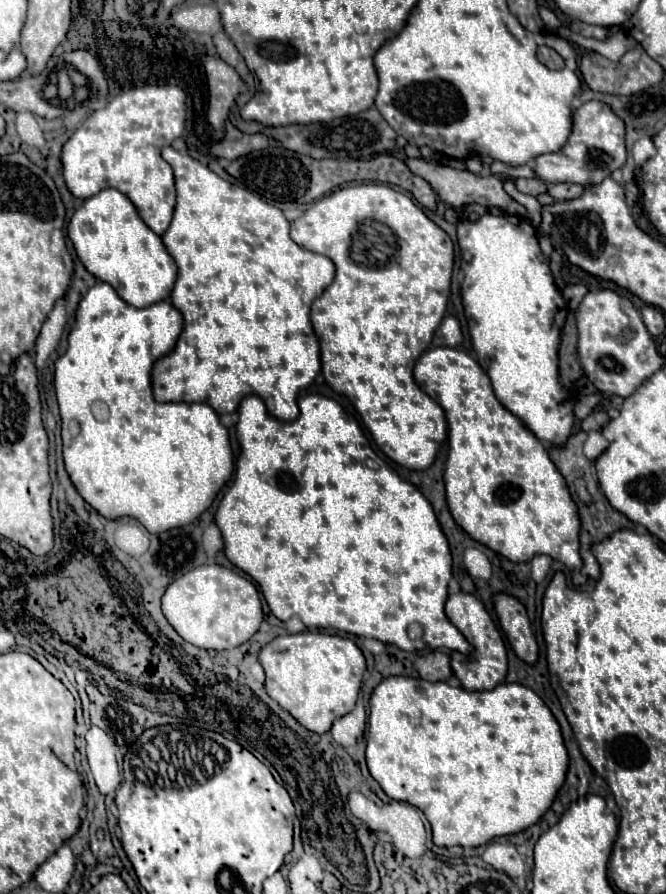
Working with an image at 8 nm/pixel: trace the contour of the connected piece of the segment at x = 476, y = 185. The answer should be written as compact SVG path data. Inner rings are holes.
M409 158L407 160L407 168L413 174L421 176L423 180L427 180L433 186L433 190L439 194L439 198L445 204L453 206L453 208L461 208L461 206L467 206L467 204L481 204L481 206L487 206L487 208L497 206L497 208L507 210L509 204L513 202L511 196L503 190L503 180L493 176L493 174L487 174L487 176L473 174L469 170L457 170L457 168L451 168L451 166L433 164L433 162L427 162L423 158Z

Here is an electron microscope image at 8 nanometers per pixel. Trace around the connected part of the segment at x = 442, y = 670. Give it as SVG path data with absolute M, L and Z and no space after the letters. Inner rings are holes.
M431 650L431 652L427 652L427 654L417 656L415 668L417 668L417 672L419 672L419 676L421 676L423 680L431 680L431 682L449 680L449 678L453 676L451 658L449 658L449 654L443 652L443 650Z

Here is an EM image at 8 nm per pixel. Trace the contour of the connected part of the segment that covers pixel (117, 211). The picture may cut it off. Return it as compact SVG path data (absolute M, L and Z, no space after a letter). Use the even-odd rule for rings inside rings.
M105 188L99 194L87 198L81 208L75 210L71 222L69 222L69 238L77 250L79 260L83 262L83 266L99 280L115 286L117 294L131 306L135 308L145 308L151 304L157 304L161 300L167 300L173 284L177 280L177 266L175 260L171 258L171 254L167 252L167 248L163 246L161 236L157 236L137 214L137 208L133 206L133 202L121 194L115 188Z

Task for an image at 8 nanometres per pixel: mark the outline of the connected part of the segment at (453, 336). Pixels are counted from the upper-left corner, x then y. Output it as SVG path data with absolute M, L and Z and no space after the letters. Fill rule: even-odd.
M447 316L433 336L433 346L459 346L463 340L461 324L455 316Z

